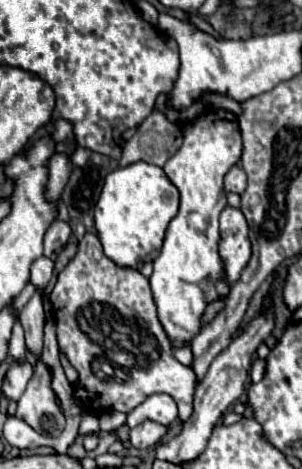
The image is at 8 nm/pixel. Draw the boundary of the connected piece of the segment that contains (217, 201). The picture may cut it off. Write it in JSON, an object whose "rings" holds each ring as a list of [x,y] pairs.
{"rings":[[[209,108],[203,116],[183,126],[183,146],[175,156],[167,160],[163,166],[163,172],[171,180],[171,184],[181,194],[181,206],[179,214],[171,220],[165,242],[161,248],[161,254],[153,260],[153,274],[149,278],[155,306],[157,306],[157,318],[161,326],[165,328],[173,348],[183,348],[193,342],[193,338],[203,330],[203,314],[205,304],[225,300],[231,292],[229,282],[225,280],[225,262],[217,250],[219,244],[219,214],[227,206],[227,194],[223,190],[223,176],[231,166],[235,166],[241,158],[241,130],[237,126],[237,116],[233,116],[227,110]]]}

